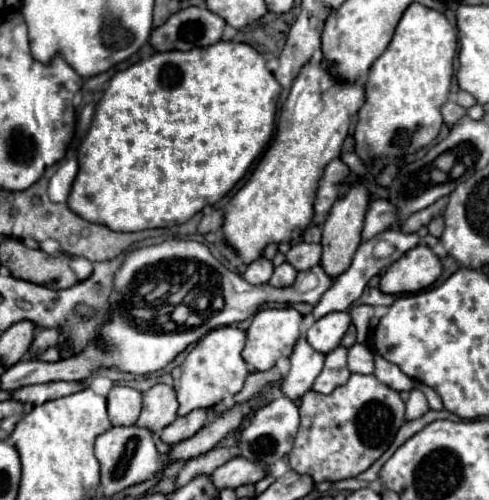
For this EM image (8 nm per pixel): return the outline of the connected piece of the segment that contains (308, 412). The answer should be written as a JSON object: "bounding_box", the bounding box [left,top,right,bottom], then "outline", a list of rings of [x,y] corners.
{"bounding_box":[290,374,404,482],"outline":[[[352,374],[350,380],[324,396],[306,392],[300,404],[300,428],[290,458],[290,468],[312,476],[314,482],[340,482],[368,470],[390,446],[404,424],[404,402],[400,394],[378,382],[372,374]]]}

